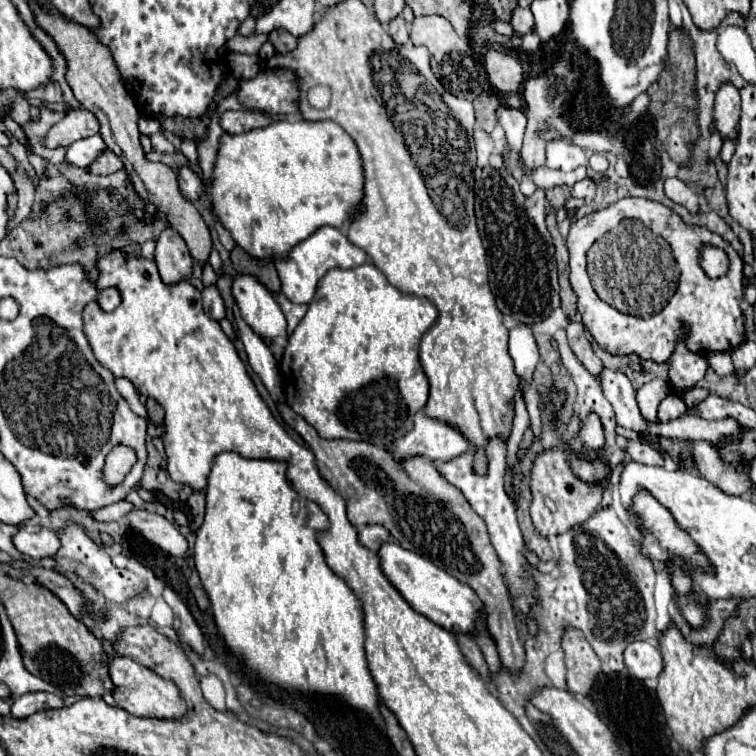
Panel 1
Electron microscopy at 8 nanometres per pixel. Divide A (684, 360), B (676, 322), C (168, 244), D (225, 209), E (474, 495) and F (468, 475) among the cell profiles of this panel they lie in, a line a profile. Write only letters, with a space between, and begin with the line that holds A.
A
B
C
D
E F

